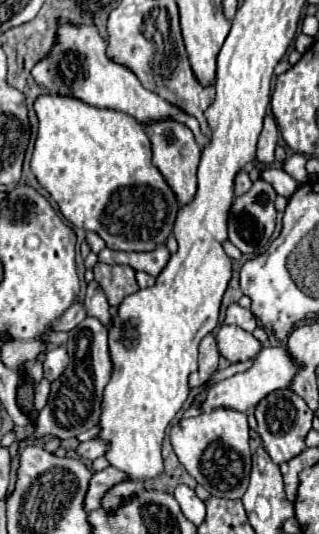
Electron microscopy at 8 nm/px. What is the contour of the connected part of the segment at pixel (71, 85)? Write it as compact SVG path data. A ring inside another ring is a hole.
M58 18L56 42L54 42L52 50L48 52L48 56L42 58L32 68L32 78L42 88L46 88L50 94L74 96L96 108L122 110L122 112L134 116L140 124L152 122L152 118L168 118L168 114L172 114L172 118L180 118L180 122L190 124L190 130L194 132L196 142L202 148L208 146L210 138L202 134L200 124L194 116L182 114L178 108L174 108L170 102L160 98L156 92L146 90L130 68L126 68L118 62L112 62L112 58L106 54L106 48L108 48L108 40L104 36L100 36L100 32L94 24L84 26L84 24L72 24L68 18Z

